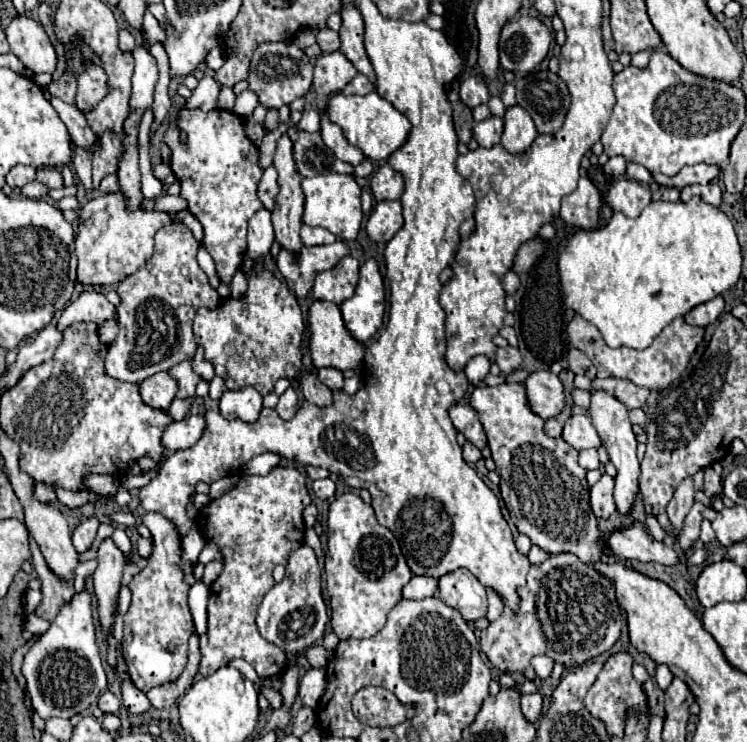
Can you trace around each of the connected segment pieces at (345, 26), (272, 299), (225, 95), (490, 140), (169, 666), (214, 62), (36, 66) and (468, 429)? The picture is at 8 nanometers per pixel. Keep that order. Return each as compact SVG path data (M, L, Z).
M354 5L342 7L342 29L340 29L340 39L342 47L340 51L352 61L352 65L364 73L372 83L376 83L376 73L370 65L370 59L364 49L364 21L360 11Z
M256 263L242 297L226 297L214 309L200 309L194 319L196 345L204 349L204 361L214 365L224 379L224 391L254 387L262 397L274 391L278 379L292 381L302 369L306 325L296 297L264 265Z
M222 87L220 90L220 97L218 97L218 107L220 109L234 109L234 101L236 101L236 93L230 87Z
M488 117L474 125L474 137L480 143L480 147L494 147L500 143L504 131L504 121L500 117Z
M147 512L143 524L152 533L154 551L148 565L128 585L132 591L132 603L124 615L124 639L122 655L128 665L132 683L140 691L150 691L156 685L176 681L186 667L186 647L194 633L194 621L188 609L190 585L184 583L184 571L180 567L182 537L164 515Z
M214 47L208 51L208 57L204 61L212 71L218 71L224 65L224 51L220 47Z
M18 15L4 33L12 53L24 63L24 67L32 69L34 73L54 73L58 61L56 51L38 21L30 19L28 15Z
M458 401L456 405L450 407L450 419L454 423L454 427L464 433L464 437L476 445L478 449L486 447L486 435L482 429L482 423L478 421L476 411L466 403L466 401Z

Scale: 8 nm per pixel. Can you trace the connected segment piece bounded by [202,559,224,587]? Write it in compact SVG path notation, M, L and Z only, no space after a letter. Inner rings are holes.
M216 559L216 561L210 561L210 565L206 565L204 569L204 577L202 577L202 583L204 585L212 585L212 581L220 575L220 569L224 567L224 561L222 559Z

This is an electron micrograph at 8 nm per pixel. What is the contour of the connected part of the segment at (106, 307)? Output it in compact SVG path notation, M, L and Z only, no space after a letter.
M84 291L76 301L72 301L58 319L58 329L66 329L72 323L88 321L102 327L106 321L116 317L116 307L98 291Z

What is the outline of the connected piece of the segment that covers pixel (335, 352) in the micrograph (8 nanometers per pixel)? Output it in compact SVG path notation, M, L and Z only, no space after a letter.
M314 301L310 311L308 311L308 321L310 321L310 351L312 351L312 363L316 369L320 367L334 367L340 371L346 369L358 369L360 363L364 361L364 343L354 339L350 331L346 329L342 321L340 307L330 301Z

